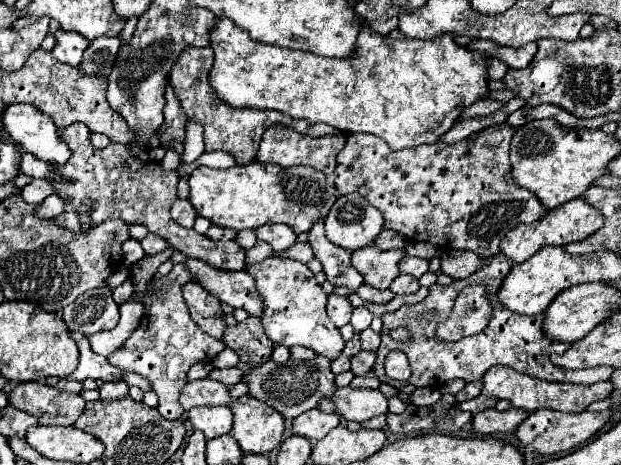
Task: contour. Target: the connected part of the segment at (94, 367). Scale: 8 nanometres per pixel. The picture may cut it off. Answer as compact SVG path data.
M73 334L73 340L77 342L81 356L79 356L79 364L77 364L75 372L69 376L71 380L87 380L87 378L101 380L101 382L119 382L119 380L123 380L123 372L119 368L111 366L105 356L95 354L89 348L87 336Z

